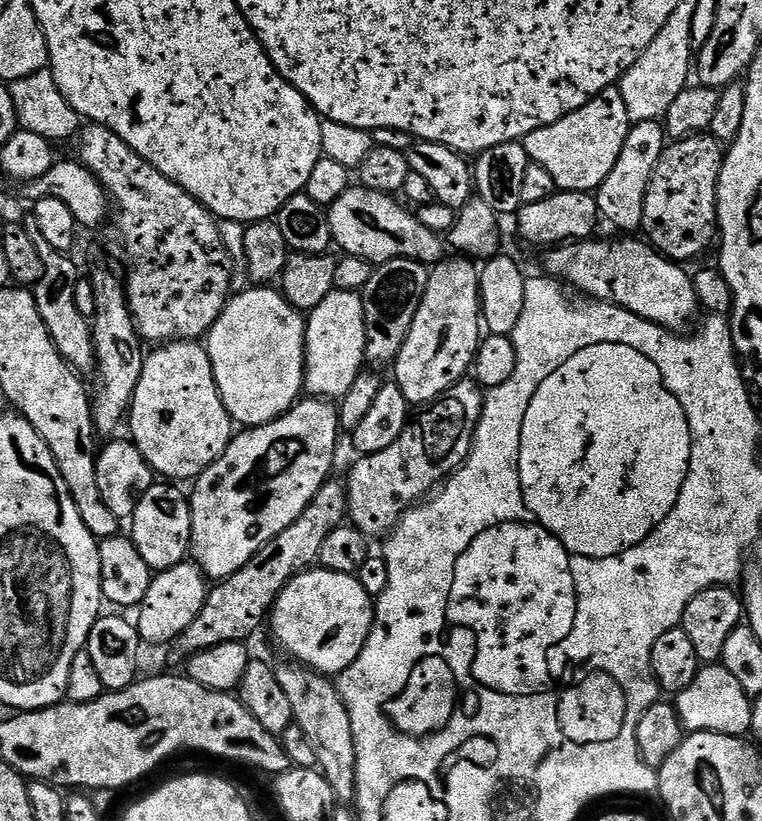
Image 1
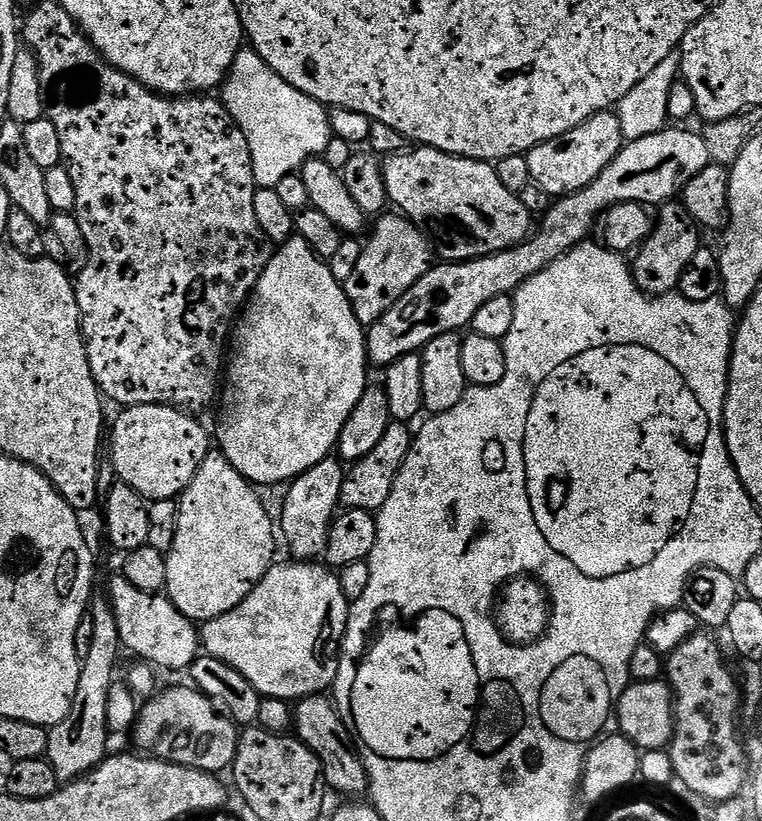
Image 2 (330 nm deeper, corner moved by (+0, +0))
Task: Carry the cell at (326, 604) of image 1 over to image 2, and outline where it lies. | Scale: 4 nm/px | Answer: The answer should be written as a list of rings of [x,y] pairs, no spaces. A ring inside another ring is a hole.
[[[281,562],[273,563],[272,567],[269,568],[268,573],[266,573],[258,582],[258,586],[254,586],[254,590],[250,590],[250,594],[239,604],[239,606],[237,606],[237,608],[230,610],[226,614],[222,614],[213,620],[203,621],[202,627],[199,629],[200,643],[203,651],[207,653],[207,655],[218,658],[230,666],[234,666],[234,670],[238,670],[238,674],[242,674],[242,678],[246,678],[254,685],[254,687],[256,687],[256,691],[260,693],[261,697],[269,696],[270,698],[278,698],[279,700],[299,702],[305,700],[308,696],[319,696],[327,693],[329,689],[335,685],[338,666],[340,665],[340,643],[344,640],[344,631],[348,625],[348,609],[350,607],[350,602],[346,596],[342,594],[339,575],[323,563],[280,563]]]

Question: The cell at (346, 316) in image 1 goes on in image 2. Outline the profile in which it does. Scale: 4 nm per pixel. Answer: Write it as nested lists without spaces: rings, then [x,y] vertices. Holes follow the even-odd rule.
[[[384,214],[379,217],[372,237],[366,240],[362,250],[362,258],[358,258],[358,266],[354,266],[354,274],[346,278],[343,284],[344,293],[358,318],[365,326],[378,322],[418,278],[428,273],[434,264],[434,249],[424,233],[419,232],[410,221],[399,214]]]

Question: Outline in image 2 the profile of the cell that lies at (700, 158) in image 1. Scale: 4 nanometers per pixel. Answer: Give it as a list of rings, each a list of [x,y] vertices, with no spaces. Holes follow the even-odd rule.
[[[665,202],[659,205],[654,216],[652,232],[635,253],[636,264],[631,265],[632,280],[646,296],[666,296],[675,293],[680,279],[694,254],[702,247],[701,229],[688,215],[683,203]]]

